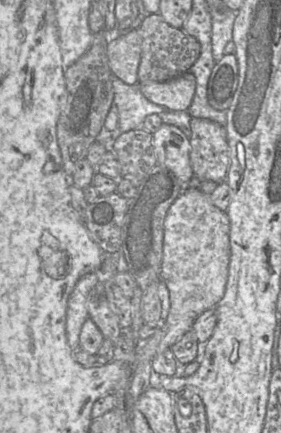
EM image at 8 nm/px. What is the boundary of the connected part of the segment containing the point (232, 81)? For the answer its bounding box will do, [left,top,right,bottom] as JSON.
[207,54,238,109]

